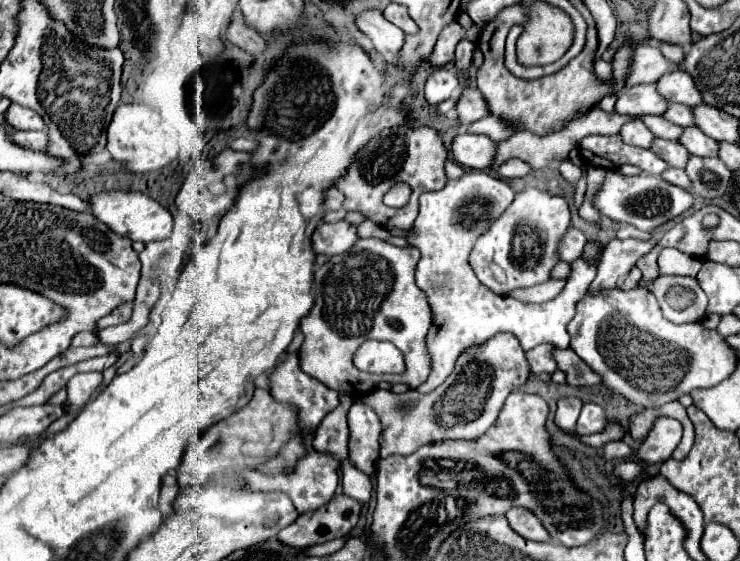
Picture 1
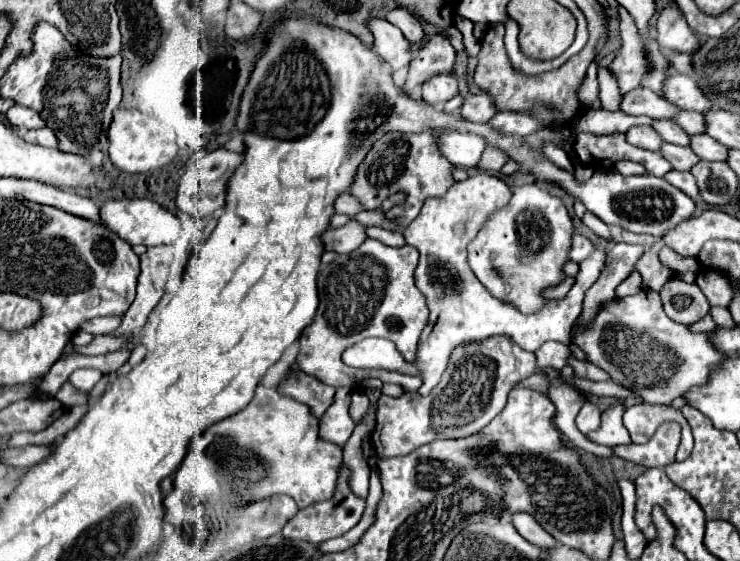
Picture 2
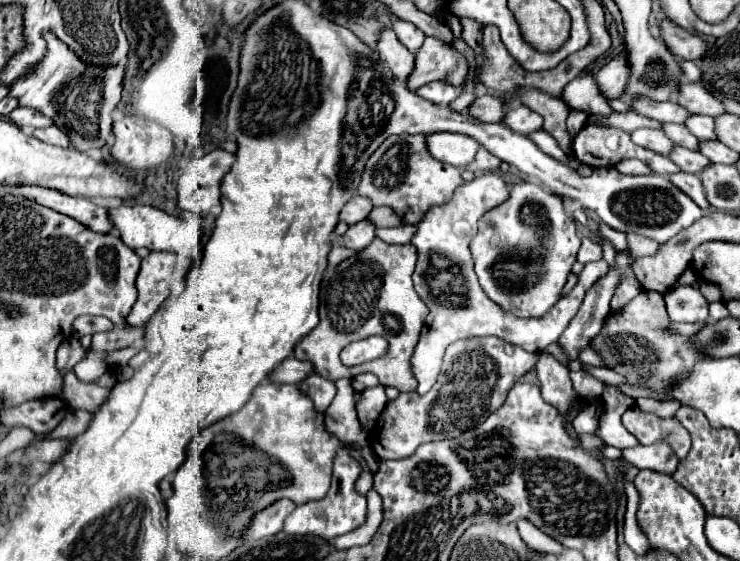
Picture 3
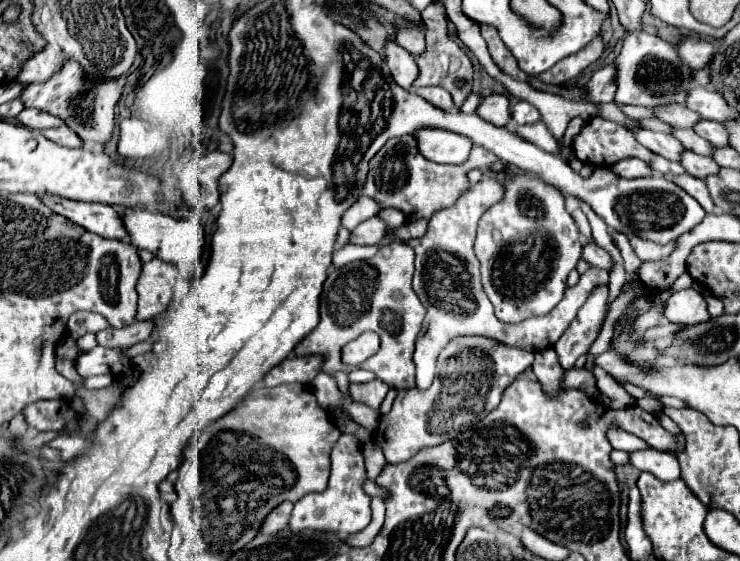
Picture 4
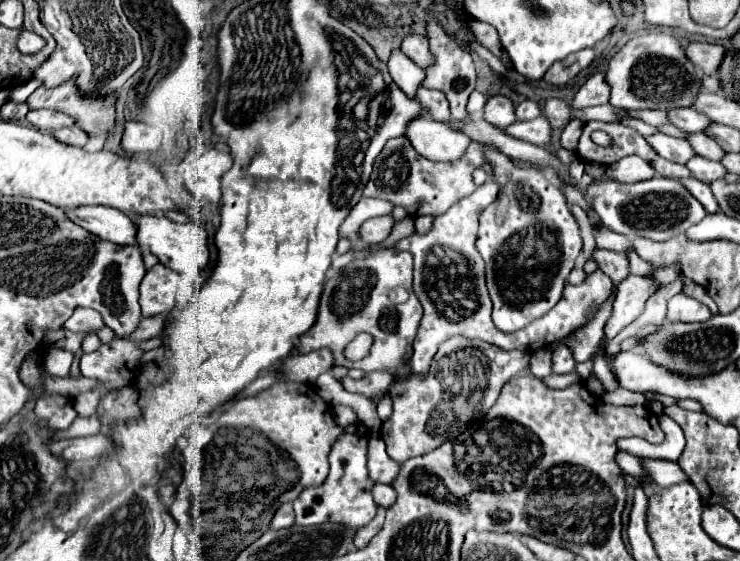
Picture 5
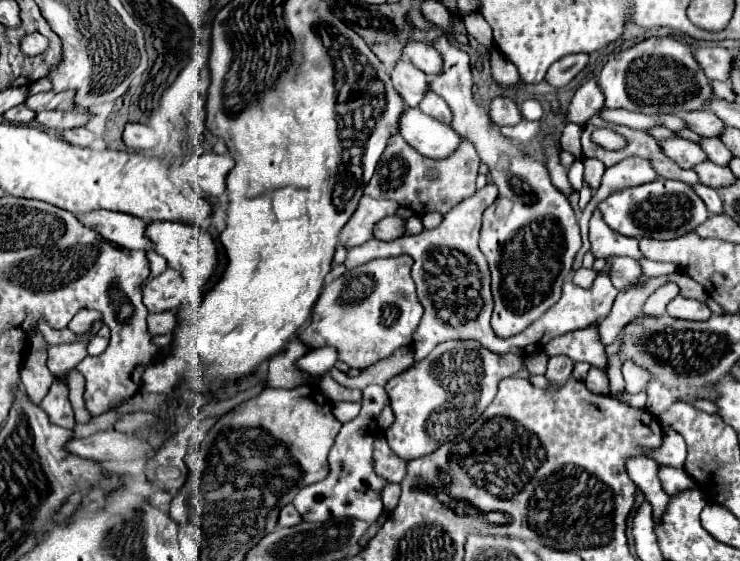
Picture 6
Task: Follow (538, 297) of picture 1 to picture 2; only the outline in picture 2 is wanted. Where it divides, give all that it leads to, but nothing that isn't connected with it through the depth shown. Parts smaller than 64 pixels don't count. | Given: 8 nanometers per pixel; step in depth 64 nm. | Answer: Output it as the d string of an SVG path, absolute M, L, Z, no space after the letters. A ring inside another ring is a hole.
M564 278L560 284L556 284L556 286L548 286L544 292L542 292L542 296L546 298L546 300L556 300L556 298L562 298L562 296L566 296L566 292L568 292L568 288L574 284L574 278Z

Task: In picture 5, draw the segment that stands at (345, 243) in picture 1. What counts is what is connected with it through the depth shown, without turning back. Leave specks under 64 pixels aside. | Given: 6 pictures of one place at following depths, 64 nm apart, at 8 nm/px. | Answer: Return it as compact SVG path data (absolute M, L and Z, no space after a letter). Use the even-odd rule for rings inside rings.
M380 216L380 218L372 218L372 220L366 220L362 226L360 226L360 242L366 242L366 244L378 244L382 240L386 240L386 236L390 234L394 226L394 220L392 216Z

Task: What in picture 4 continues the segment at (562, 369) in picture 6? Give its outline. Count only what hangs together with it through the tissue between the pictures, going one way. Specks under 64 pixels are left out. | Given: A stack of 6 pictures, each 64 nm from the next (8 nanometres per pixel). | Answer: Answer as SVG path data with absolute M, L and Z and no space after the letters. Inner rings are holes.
M608 284L596 286L590 298L586 300L586 304L578 310L576 320L562 334L562 338L552 346L564 370L570 370L574 362L582 354L586 354L592 342L598 338L606 316L606 300L608 300Z

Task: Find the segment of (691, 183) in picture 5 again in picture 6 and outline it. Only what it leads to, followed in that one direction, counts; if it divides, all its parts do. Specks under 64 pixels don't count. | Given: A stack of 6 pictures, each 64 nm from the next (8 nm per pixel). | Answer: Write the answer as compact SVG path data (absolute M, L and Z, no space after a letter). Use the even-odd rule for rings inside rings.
M700 182L694 184L692 188L702 198L702 202L708 208L708 212L712 212L712 214L720 214L722 212L722 200L720 200L720 196L718 196L718 192L714 188L710 188L706 184L700 184Z

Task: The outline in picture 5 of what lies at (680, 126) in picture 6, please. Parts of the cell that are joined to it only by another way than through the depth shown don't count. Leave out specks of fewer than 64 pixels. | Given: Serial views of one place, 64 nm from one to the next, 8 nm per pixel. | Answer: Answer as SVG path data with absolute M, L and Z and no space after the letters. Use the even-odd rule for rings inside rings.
M631 110L628 111L633 118L641 119L650 125L658 127L662 124L668 123L667 112L660 110Z

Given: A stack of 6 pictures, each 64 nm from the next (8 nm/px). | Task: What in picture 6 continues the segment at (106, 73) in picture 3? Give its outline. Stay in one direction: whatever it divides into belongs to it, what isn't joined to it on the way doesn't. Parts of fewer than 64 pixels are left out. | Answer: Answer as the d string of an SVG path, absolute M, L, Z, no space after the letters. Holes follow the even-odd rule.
M74 90L66 92L38 92L26 100L26 106L34 112L42 110L72 110L74 104Z

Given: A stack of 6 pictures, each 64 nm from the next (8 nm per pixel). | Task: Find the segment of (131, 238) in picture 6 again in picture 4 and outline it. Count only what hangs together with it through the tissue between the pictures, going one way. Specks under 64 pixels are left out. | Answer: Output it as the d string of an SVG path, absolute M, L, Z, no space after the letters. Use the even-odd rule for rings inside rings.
M44 194L44 196L40 196L40 200L48 208L52 208L56 214L66 216L74 224L80 224L84 230L94 232L94 234L98 234L102 238L118 238L118 240L122 240L126 236L120 214L110 204L78 202L78 200L60 198L56 194Z

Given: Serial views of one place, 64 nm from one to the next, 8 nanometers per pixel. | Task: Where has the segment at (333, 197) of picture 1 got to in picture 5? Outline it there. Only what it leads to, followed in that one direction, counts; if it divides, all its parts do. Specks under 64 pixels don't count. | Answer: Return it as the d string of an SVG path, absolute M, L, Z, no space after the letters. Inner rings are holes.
M360 198L360 202L352 208L352 212L346 216L346 220L342 222L340 226L340 234L350 238L352 242L358 240L358 228L364 220L368 218L376 218L376 216L384 216L384 214L390 214L392 212L392 204L386 204L384 200L378 200L378 198Z

